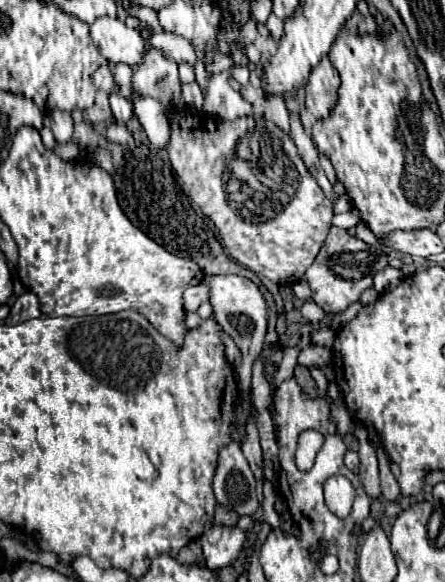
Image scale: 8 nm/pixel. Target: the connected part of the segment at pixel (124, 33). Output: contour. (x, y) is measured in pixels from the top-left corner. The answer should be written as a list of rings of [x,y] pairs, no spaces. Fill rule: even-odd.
[[[101,16],[91,24],[91,36],[101,54],[113,64],[129,64],[131,68],[141,64],[145,56],[145,42],[141,34],[127,28],[123,20]]]

